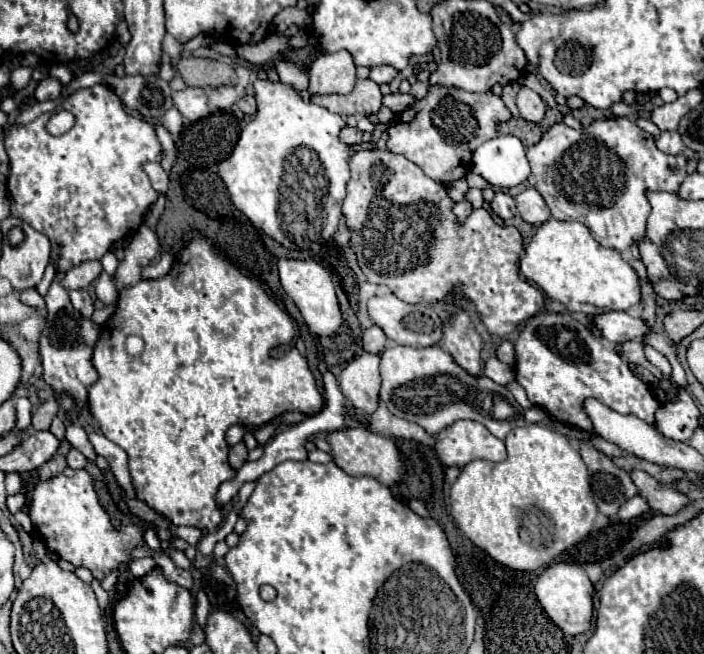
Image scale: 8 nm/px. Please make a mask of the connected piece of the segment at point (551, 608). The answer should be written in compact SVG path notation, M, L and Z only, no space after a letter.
M557 562L549 566L535 584L535 594L547 612L547 616L565 632L571 636L583 634L591 628L593 620L593 594L595 588L591 580L587 578L585 570L579 564L567 564L567 562Z

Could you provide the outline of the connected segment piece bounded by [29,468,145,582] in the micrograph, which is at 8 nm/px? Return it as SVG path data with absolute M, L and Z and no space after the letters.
M65 468L57 478L39 482L33 490L29 504L29 516L45 538L45 544L59 558L73 566L87 568L95 580L103 580L107 574L119 570L123 564L131 564L131 552L145 544L143 530L134 524L115 530L109 514L99 504L93 490L93 478L87 470Z

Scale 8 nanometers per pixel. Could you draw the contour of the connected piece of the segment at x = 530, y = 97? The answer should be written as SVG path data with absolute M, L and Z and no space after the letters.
M527 86L519 90L517 106L519 106L519 114L529 122L539 122L547 110L547 104L543 102L543 98Z

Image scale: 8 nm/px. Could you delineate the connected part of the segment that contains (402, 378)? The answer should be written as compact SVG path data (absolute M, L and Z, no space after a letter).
M395 344L385 348L381 354L381 378L383 384L379 396L389 412L423 426L429 434L439 434L463 418L485 424L489 432L501 440L509 434L509 430L525 426L523 410L505 386L495 384L487 376L473 378L471 374L465 374L465 370L461 370L441 346L411 348Z

